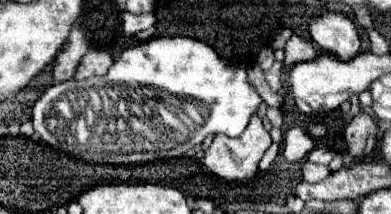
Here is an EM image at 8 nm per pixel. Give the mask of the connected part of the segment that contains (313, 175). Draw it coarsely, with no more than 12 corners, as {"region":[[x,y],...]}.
{"region":[[305,161],[301,179],[319,183],[329,175],[329,167]]}

